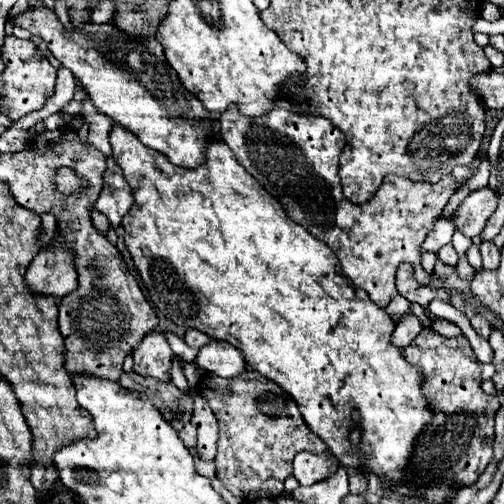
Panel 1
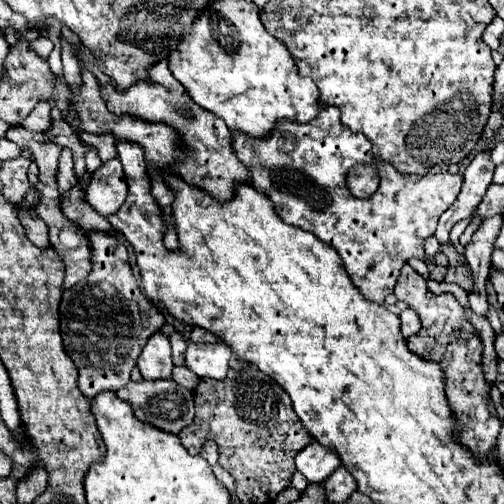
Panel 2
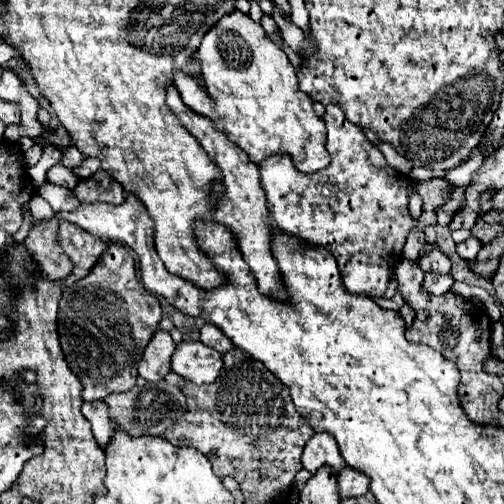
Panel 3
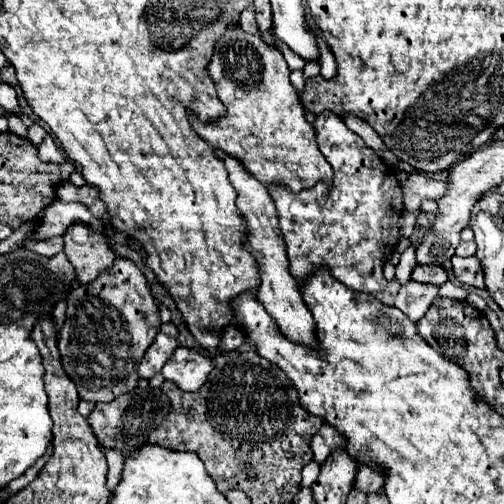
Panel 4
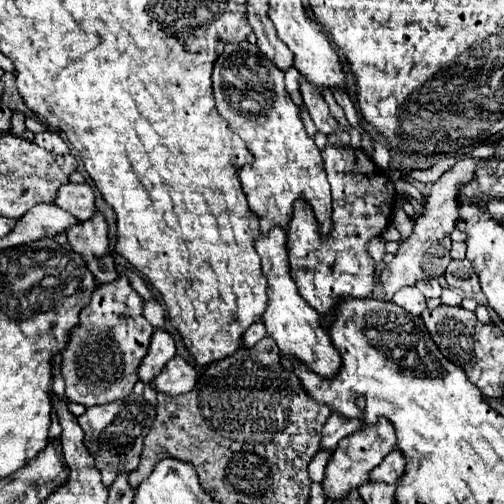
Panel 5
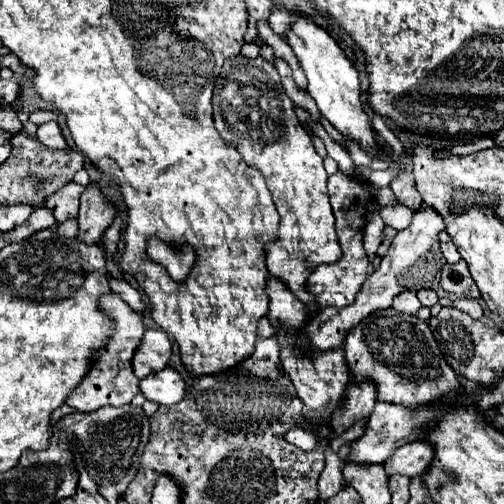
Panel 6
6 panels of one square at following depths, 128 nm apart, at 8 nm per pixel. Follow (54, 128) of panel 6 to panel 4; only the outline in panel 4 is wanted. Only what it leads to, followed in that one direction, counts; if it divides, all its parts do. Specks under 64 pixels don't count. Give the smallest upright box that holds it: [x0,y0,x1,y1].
[38,136,64,164]

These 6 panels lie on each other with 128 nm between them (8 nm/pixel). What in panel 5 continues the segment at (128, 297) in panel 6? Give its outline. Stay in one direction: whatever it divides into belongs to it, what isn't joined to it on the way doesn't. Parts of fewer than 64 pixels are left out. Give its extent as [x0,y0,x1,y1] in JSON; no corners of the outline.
[68,212,166,330]

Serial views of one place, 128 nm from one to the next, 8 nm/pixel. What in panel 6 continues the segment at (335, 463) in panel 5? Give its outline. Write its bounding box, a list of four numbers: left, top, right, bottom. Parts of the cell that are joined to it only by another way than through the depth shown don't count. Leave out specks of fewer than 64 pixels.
[346,402,436,464]

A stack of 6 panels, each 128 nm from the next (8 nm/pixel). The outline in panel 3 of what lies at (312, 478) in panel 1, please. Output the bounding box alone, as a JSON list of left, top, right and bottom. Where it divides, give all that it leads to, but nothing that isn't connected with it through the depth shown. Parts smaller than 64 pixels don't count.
[302,434,344,474]

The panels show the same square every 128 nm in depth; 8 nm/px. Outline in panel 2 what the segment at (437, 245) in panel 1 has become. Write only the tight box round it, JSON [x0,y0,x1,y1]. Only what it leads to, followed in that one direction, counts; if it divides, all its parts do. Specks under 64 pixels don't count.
[434,152,494,244]

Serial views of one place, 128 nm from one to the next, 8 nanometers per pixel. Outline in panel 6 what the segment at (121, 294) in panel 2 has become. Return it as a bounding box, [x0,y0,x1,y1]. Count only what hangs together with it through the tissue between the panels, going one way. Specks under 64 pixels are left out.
[72,292,144,412]

